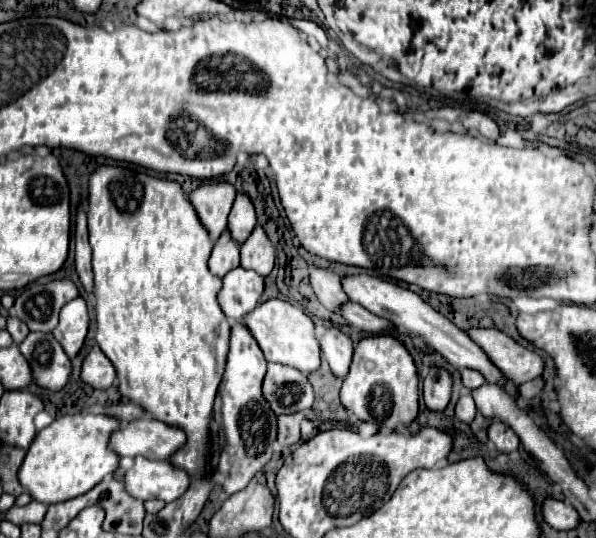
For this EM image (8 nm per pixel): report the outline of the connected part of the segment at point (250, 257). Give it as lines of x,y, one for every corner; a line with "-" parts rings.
257,225
249,239
241,243
241,267
257,271
261,277
267,277
275,265
275,249
265,235
263,227

